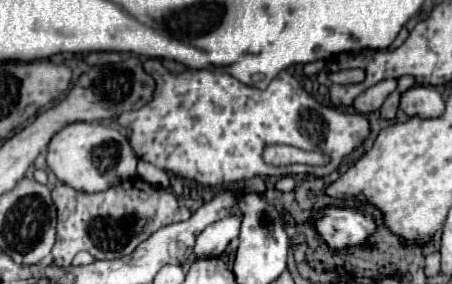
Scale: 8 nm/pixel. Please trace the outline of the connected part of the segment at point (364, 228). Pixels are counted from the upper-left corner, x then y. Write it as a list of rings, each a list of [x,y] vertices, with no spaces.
[[[331,206],[323,210],[323,216],[315,222],[315,228],[331,248],[341,250],[365,244],[367,236],[375,230],[375,222],[359,210]]]

